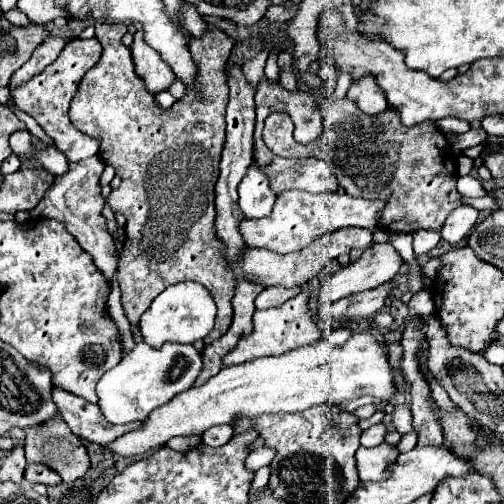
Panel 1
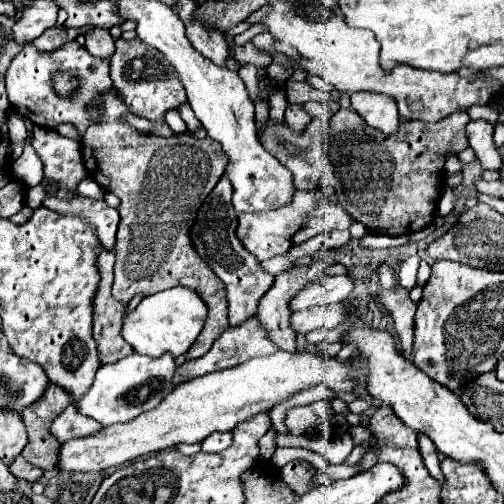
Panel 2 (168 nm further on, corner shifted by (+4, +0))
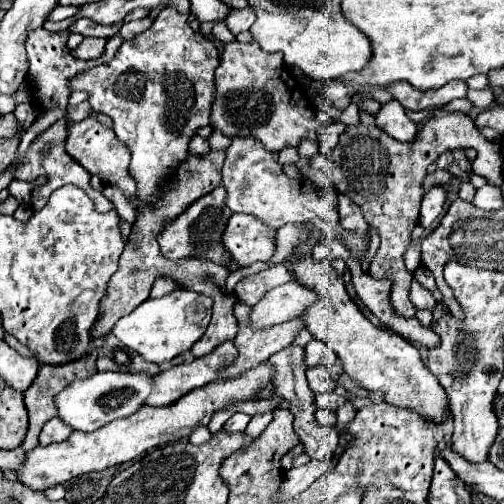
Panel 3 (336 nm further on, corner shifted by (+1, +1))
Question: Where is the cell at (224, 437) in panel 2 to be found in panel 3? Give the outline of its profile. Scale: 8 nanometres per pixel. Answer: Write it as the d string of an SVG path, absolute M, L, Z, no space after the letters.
M237 412L237 414L233 414L233 416L231 416L231 418L225 422L223 430L225 430L227 434L233 434L233 432L243 432L243 430L247 428L249 420L251 420L251 416Z

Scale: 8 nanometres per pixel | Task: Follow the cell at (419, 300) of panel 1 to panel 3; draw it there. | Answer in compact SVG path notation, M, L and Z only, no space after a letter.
M435 110L435 114L423 124L423 128L417 132L413 142L397 142L395 138L387 136L383 130L379 130L377 126L365 126L365 124L357 124L357 126L347 126L347 130L341 134L339 144L333 148L331 152L331 166L335 168L345 168L345 174L339 174L341 178L345 176L345 188L337 188L341 194L349 196L363 212L365 222L373 228L377 228L379 238L381 238L381 246L371 262L369 274L373 278L385 278L391 282L391 292L389 298L393 308L405 316L410 318L416 315L417 308L411 304L409 300L409 286L411 286L411 272L405 268L405 260L403 254L411 242L411 230L419 224L419 208L421 208L421 196L423 196L423 180L427 176L427 168L443 154L443 152L451 152L453 150L467 150L472 148L477 155L472 163L472 171L480 176L485 176L490 184L503 184L503 160L501 160L501 148L489 140L483 138L483 134L475 128L473 120L463 114L463 112L449 112L449 110Z

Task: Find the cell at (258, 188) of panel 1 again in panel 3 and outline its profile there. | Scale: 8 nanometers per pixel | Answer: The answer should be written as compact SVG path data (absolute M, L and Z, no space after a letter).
M253 136L231 138L231 146L227 148L227 158L223 164L221 186L225 186L227 190L227 206L233 212L251 214L259 218L261 222L275 226L277 230L289 222L307 222L311 226L317 226L321 232L331 234L337 240L341 240L349 250L357 254L359 260L365 256L367 248L363 244L363 238L359 234L351 234L341 228L339 212L337 212L337 198L321 196L319 192L315 192L315 188L307 180L289 178L283 172L277 156L265 150L265 146Z

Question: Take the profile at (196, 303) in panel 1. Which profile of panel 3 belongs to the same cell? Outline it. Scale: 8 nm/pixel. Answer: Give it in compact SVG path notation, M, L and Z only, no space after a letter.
M173 290L161 298L149 298L139 304L131 314L113 326L113 334L131 350L137 350L147 362L165 364L175 356L187 352L205 332L211 320L211 300L203 294L189 290Z

